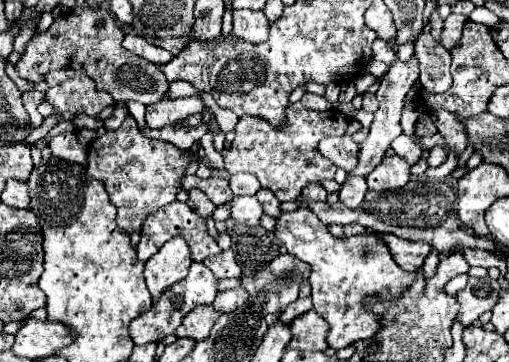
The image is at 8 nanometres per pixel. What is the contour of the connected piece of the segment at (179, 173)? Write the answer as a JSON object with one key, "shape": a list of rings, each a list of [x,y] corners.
{"shape":[[[127,117],[119,129],[99,135],[87,147],[87,173],[89,173],[89,177],[99,179],[105,185],[105,191],[107,191],[111,203],[117,207],[117,225],[125,233],[141,231],[141,225],[147,215],[151,215],[153,211],[175,201],[175,195],[181,191],[179,179],[183,177],[183,171],[187,165],[189,165],[189,155],[185,155],[179,147],[175,147],[171,143],[153,141],[153,139],[143,137],[133,117]]]}

